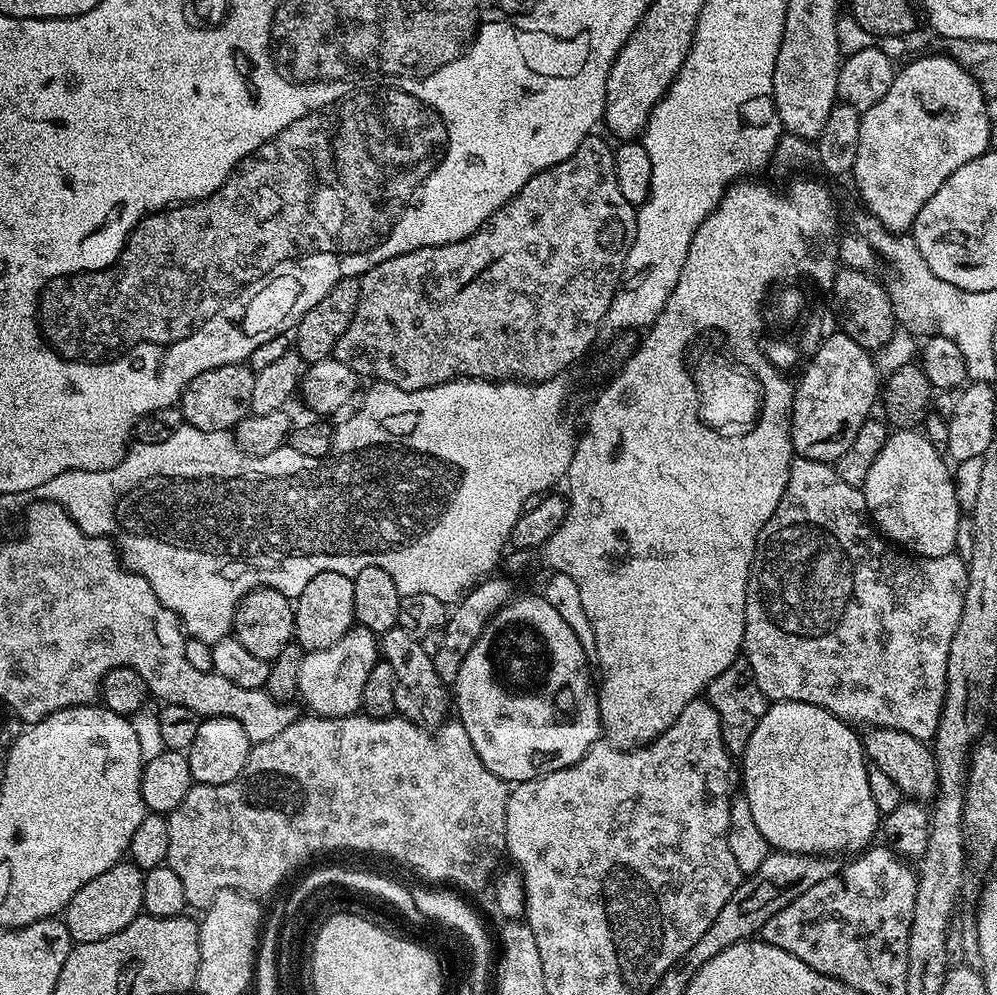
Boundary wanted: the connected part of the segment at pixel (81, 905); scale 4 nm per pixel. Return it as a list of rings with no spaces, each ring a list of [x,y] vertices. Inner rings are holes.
[[[121,862],[110,866],[106,874],[98,874],[98,878],[90,878],[74,898],[70,898],[68,907],[62,913],[62,919],[70,930],[76,944],[98,942],[102,938],[110,938],[110,934],[118,934],[118,930],[126,930],[130,922],[144,912],[142,902],[142,882],[144,872],[137,864]]]

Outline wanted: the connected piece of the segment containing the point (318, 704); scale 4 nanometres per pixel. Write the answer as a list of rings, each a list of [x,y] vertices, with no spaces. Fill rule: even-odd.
[[[359,626],[338,638],[334,646],[326,650],[307,653],[298,674],[298,696],[308,703],[307,711],[318,716],[355,716],[361,711],[362,689],[366,687],[366,677],[374,670],[378,659],[377,633]]]

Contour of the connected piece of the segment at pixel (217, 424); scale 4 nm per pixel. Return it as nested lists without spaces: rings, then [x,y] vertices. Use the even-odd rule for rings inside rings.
[[[244,362],[218,366],[214,370],[198,374],[198,378],[191,380],[184,388],[178,401],[185,425],[207,432],[227,432],[235,429],[236,424],[251,413],[250,397],[254,391],[255,377],[256,373]]]

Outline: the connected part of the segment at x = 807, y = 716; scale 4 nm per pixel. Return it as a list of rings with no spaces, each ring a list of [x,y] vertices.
[[[789,700],[769,703],[766,714],[762,714],[762,722],[758,722],[758,726],[754,726],[754,734],[750,734],[750,742],[746,746],[742,757],[742,763],[744,763],[744,772],[742,768],[742,794],[750,802],[750,814],[754,814],[754,822],[758,826],[762,838],[766,838],[769,849],[777,852],[797,852],[807,856],[841,854],[840,852],[856,854],[867,849],[873,843],[872,835],[878,832],[881,827],[882,814],[878,810],[878,806],[874,806],[874,798],[870,794],[870,782],[866,782],[866,774],[870,764],[865,757],[861,737],[858,732],[856,736],[856,732],[857,729],[853,725],[845,724],[834,714],[830,714],[824,708],[819,708],[813,704],[790,702]]]

